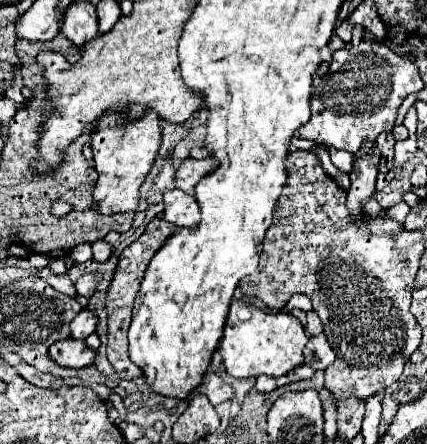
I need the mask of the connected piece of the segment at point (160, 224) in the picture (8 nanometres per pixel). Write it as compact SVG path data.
M164 218L150 220L150 224L146 226L146 232L136 242L132 242L122 252L122 256L118 260L118 268L116 268L114 280L112 280L110 290L108 290L108 296L106 296L106 310L108 310L108 344L106 344L106 350L108 350L108 360L110 360L112 368L116 370L116 374L120 378L134 380L134 378L140 378L142 376L140 368L136 364L132 364L132 360L128 358L128 338L126 338L126 332L128 332L130 318L132 318L134 298L138 294L138 288L140 288L140 282L144 278L146 266L152 260L152 256L156 254L156 250L160 250L160 246L164 244L164 240L168 240L172 234L176 234L176 230L178 228L174 224L170 224L170 222L166 222Z

